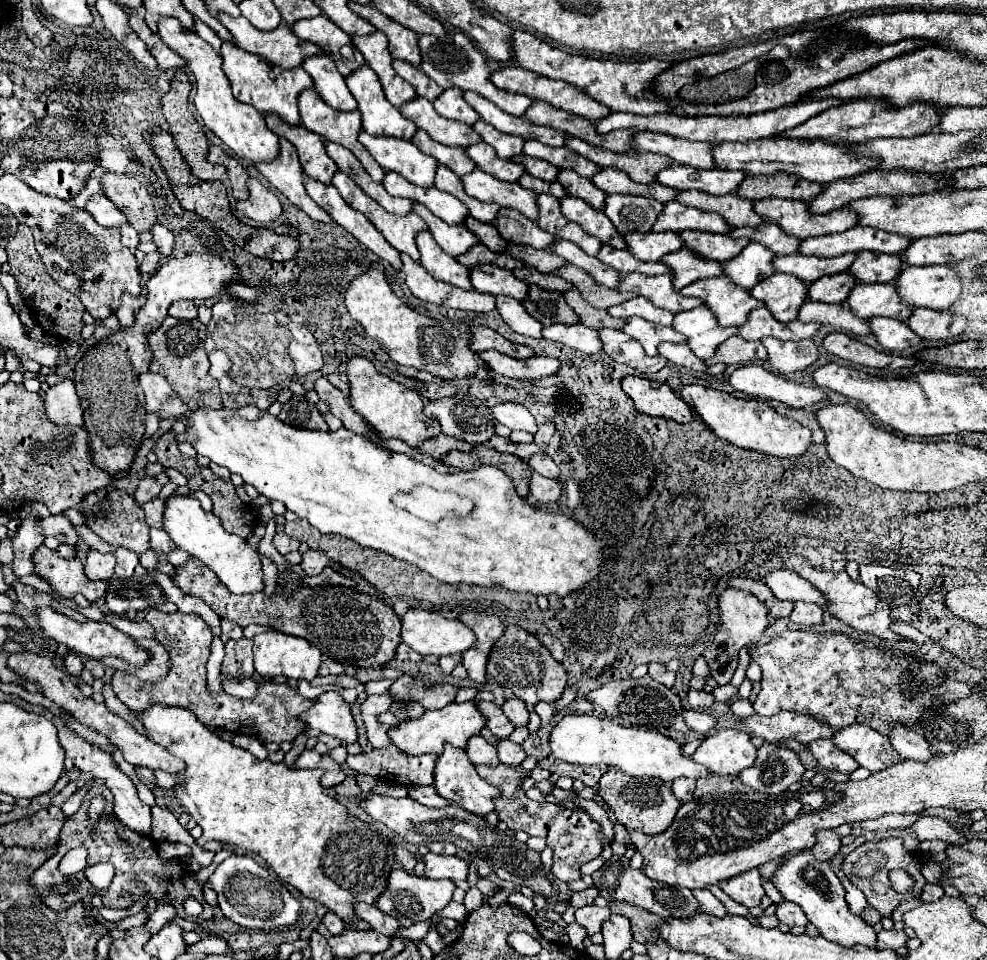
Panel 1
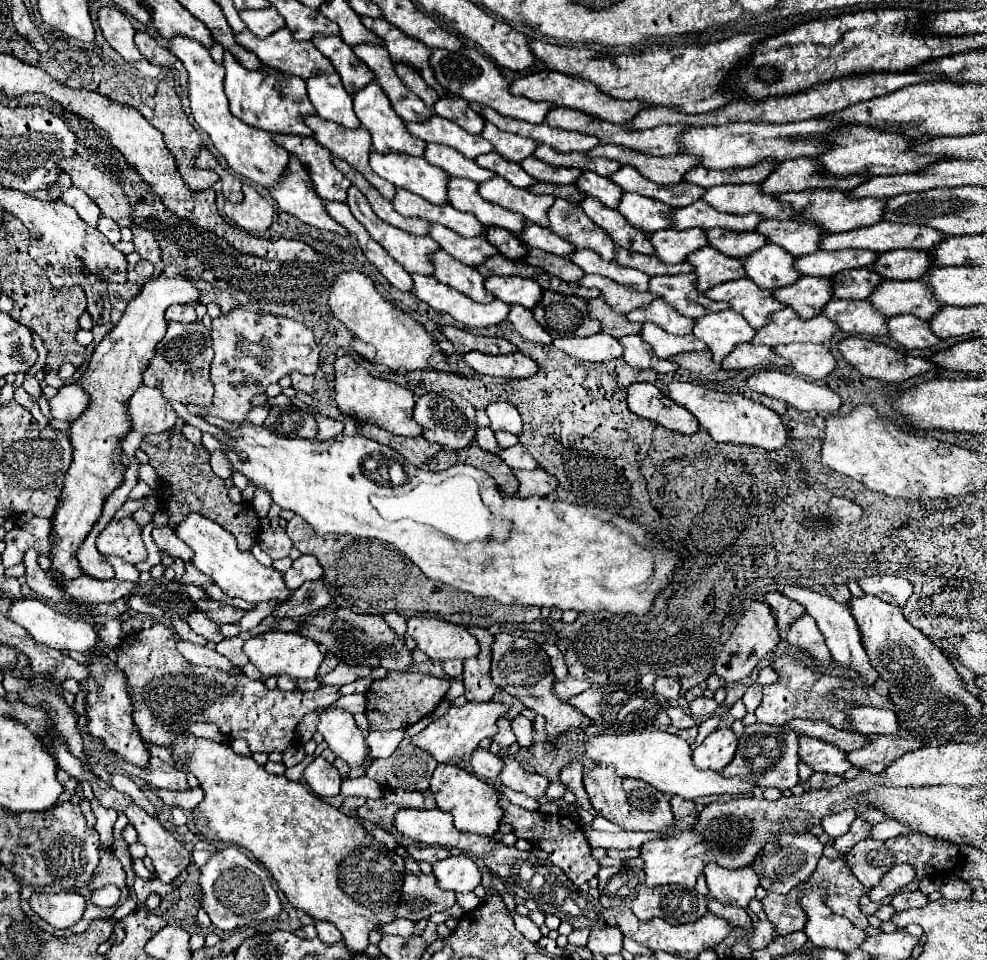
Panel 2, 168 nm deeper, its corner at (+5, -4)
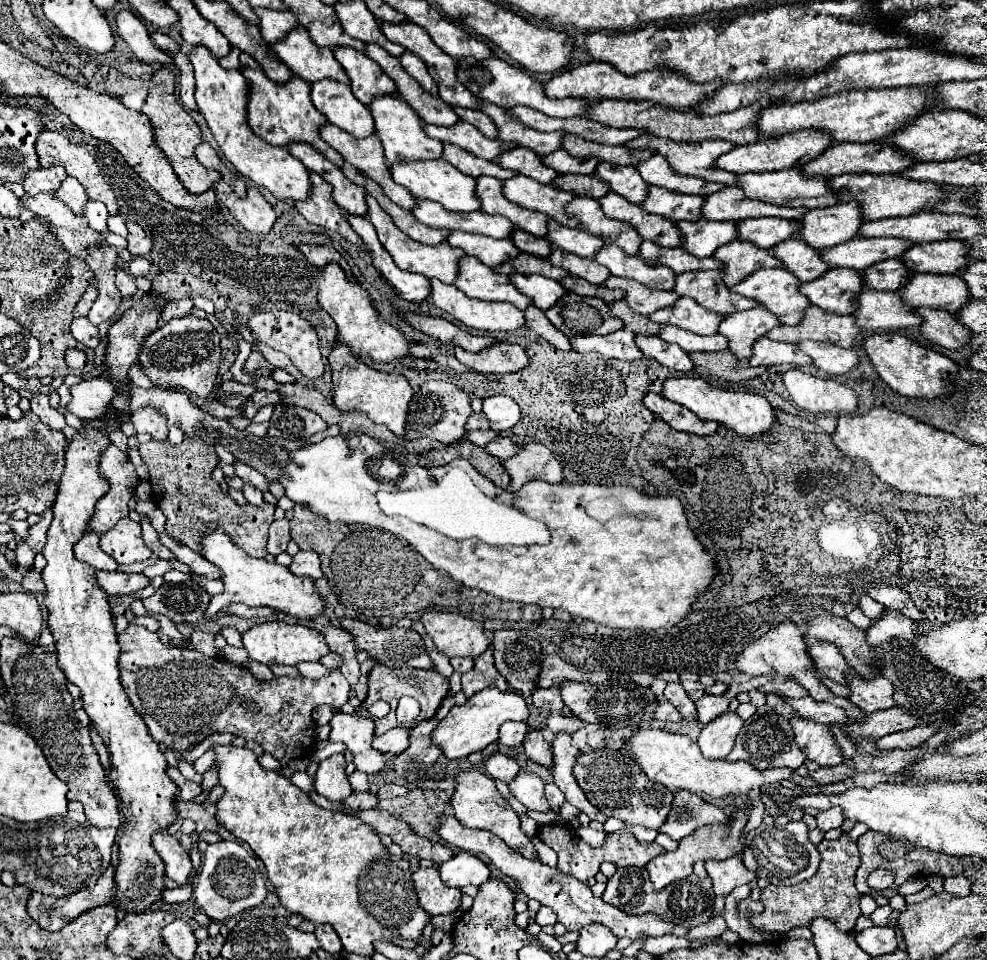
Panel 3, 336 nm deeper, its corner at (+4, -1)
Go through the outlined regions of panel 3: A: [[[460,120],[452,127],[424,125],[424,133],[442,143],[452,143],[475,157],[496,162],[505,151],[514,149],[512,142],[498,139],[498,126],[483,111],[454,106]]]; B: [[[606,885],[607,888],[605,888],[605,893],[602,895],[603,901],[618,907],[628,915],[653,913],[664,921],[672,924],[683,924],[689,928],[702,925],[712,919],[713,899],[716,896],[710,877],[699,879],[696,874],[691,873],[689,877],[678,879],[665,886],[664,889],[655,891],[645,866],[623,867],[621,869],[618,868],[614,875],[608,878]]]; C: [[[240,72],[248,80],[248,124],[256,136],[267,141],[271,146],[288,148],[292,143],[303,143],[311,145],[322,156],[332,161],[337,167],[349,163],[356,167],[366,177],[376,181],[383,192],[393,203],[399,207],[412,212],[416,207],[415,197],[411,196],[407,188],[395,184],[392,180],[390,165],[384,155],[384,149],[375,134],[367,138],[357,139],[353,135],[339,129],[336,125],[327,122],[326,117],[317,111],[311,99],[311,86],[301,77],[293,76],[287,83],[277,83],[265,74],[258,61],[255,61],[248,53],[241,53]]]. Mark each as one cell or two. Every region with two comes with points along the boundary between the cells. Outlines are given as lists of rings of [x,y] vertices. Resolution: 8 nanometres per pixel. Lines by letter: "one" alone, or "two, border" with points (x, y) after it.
A: two, border (460, 120), (470, 122), (488, 138), (497, 138)
B: one
C: two, border (327, 123), (319, 130), (319, 134), (345, 161)

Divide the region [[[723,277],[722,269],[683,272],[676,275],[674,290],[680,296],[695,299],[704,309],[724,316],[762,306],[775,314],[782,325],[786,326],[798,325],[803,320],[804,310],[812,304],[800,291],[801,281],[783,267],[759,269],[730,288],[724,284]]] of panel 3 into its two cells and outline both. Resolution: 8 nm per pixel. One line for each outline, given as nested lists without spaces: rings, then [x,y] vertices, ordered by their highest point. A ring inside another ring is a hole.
[[[766,268],[755,271],[738,285],[730,287],[730,292],[738,293],[750,299],[756,299],[760,306],[771,311],[782,325],[795,326],[803,320],[804,310],[812,304],[800,291],[802,283],[791,271],[782,268]]]
[[[722,269],[683,272],[676,275],[674,290],[680,296],[695,299],[704,309],[724,316],[760,306],[756,299],[730,292],[723,277]]]

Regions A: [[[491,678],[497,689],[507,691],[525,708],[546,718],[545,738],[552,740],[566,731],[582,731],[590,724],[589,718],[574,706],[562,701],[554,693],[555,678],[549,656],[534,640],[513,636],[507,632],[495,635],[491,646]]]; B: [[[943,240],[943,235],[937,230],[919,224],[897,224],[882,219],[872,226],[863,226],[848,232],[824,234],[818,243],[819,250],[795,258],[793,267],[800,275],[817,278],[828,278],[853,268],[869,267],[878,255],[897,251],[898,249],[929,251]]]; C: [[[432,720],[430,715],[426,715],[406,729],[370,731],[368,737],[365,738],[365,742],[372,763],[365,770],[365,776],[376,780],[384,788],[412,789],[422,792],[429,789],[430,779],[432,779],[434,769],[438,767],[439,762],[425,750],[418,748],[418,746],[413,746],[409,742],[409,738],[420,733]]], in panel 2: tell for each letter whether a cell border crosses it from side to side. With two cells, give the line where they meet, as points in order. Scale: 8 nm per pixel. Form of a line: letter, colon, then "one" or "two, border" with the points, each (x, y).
A: one
B: two, border (819, 250), (836, 251), (846, 248), (864, 248), (878, 254)
C: two, border (406, 729), (402, 741), (390, 755), (372, 759)

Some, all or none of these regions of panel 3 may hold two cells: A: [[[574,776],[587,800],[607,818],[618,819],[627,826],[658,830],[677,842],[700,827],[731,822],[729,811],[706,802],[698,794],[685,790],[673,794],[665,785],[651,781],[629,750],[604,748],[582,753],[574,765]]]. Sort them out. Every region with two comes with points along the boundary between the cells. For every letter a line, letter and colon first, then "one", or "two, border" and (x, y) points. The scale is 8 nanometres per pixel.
A: two, border (674, 794), (666, 819), (658, 829)

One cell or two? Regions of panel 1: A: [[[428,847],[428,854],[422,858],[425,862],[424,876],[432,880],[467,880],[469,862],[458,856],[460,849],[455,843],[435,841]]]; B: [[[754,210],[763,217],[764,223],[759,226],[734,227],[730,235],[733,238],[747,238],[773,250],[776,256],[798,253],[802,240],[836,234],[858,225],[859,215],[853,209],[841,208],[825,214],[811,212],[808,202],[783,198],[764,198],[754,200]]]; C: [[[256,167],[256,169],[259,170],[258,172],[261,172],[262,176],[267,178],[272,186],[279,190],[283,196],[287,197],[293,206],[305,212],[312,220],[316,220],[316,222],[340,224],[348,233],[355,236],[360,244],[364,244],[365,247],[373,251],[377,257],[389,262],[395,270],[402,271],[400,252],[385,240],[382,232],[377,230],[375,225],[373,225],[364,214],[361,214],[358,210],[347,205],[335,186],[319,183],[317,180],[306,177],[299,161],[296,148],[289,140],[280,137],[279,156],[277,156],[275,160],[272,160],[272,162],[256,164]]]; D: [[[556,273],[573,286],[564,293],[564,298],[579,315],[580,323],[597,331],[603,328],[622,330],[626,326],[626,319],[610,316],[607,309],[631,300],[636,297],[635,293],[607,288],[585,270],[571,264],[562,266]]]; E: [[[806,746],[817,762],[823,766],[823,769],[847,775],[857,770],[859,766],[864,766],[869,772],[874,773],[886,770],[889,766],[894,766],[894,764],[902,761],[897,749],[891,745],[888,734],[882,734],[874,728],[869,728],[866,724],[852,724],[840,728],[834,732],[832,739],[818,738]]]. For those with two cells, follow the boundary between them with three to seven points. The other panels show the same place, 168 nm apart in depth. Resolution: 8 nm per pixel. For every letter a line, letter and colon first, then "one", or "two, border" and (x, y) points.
A: two, border (429, 851), (439, 854), (457, 855)
B: two, border (764, 222), (774, 221), (788, 234), (795, 235), (801, 240)
C: two, border (305, 176), (303, 185), (306, 192), (334, 222)
D: two, border (573, 287), (593, 306), (603, 308), (606, 311)
E: two, border (832, 739), (840, 749), (850, 755), (859, 765)

